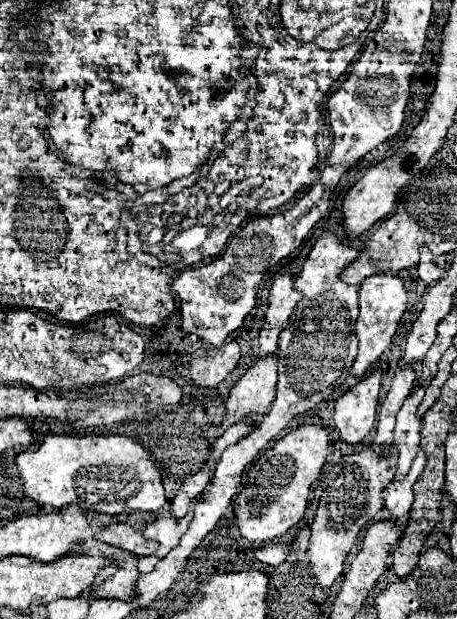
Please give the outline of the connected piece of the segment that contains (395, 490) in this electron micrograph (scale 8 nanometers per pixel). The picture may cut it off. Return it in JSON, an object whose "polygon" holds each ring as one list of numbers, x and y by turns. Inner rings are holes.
{"polygon":[[419,448,417,458,413,460,413,466,409,468,407,476,403,480,391,480,389,486,383,490,383,500,389,516,393,520,405,520,411,504,413,504,413,484,419,478,419,474,425,468,425,452]]}

